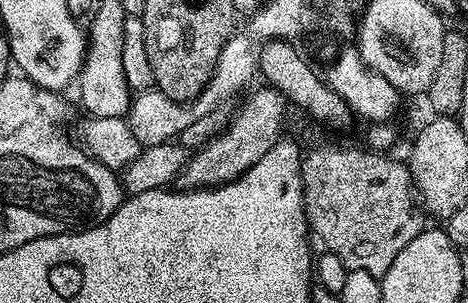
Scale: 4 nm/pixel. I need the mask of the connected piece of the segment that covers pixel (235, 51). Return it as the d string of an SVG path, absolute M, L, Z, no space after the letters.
M236 32L224 44L220 57L217 59L215 70L203 89L193 101L184 103L167 98L159 89L139 91L134 94L131 107L126 114L129 127L133 135L137 135L142 146L159 145L162 141L171 141L195 120L200 119L207 112L218 110L251 76L257 73L257 45L245 34Z

